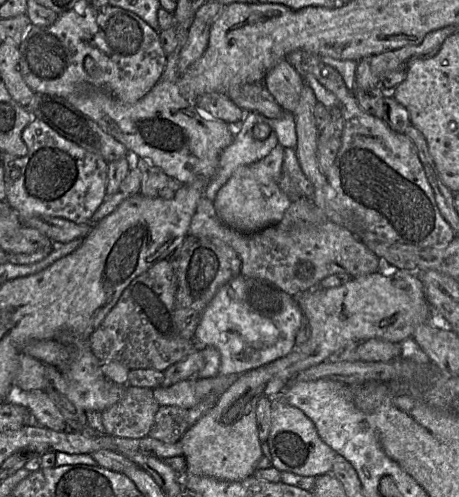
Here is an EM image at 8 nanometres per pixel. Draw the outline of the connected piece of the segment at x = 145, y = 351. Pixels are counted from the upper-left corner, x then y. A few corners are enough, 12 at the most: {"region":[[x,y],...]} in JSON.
{"region":[[167,259],[89,337],[101,363],[164,373],[197,350],[174,321]]}

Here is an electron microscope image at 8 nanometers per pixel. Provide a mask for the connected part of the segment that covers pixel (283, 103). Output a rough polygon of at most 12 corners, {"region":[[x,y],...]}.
{"region":[[286,58],[263,85],[285,113],[297,108],[303,78]]}

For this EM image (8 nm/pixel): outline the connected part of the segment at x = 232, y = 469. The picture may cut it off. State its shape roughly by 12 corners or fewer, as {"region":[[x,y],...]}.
{"region":[[383,267],[296,297],[311,335],[241,374],[187,429],[188,472],[252,476],[262,397],[372,338],[434,311],[418,274]]}

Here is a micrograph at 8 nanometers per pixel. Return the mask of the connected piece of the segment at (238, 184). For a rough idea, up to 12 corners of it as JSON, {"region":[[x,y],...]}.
{"region":[[284,147],[240,166],[214,200],[224,224],[254,233],[292,202],[278,184]]}

